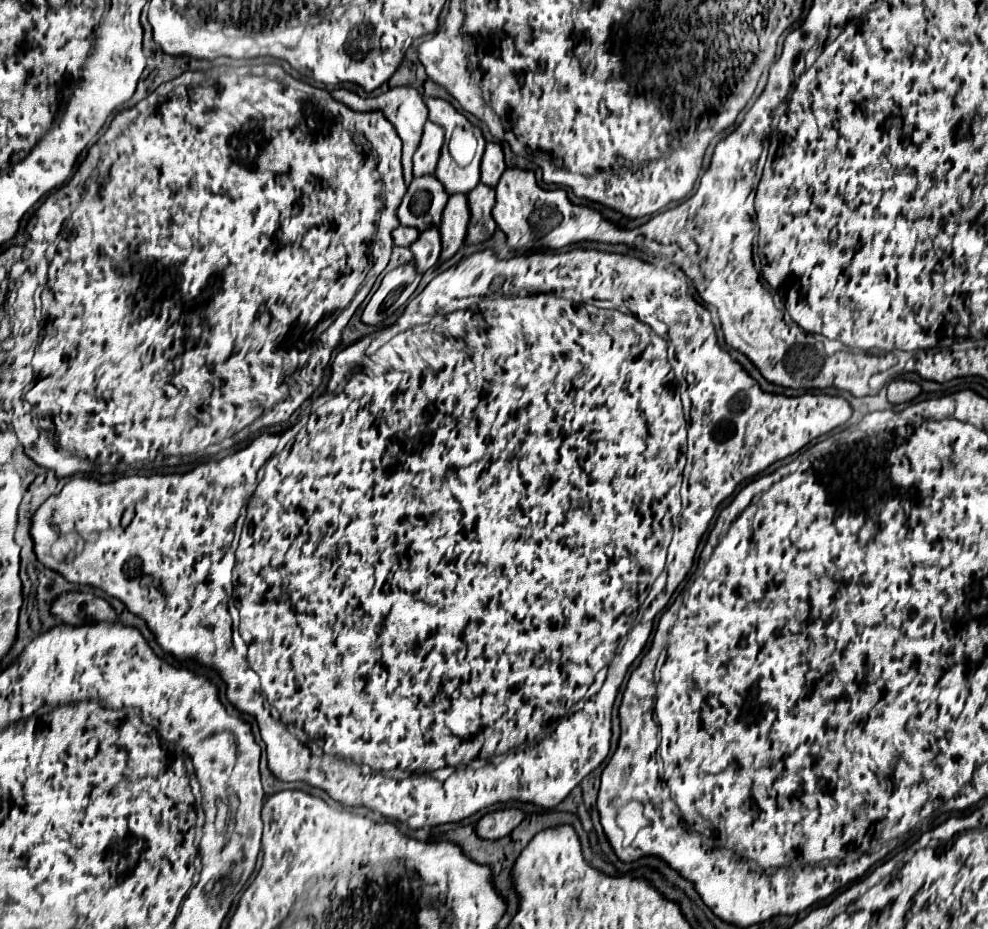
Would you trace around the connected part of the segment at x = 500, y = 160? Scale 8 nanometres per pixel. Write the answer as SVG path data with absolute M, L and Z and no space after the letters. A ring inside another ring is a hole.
M488 143L482 165L480 165L480 181L488 187L496 187L500 175L504 173L506 163L504 163L504 151L500 143Z

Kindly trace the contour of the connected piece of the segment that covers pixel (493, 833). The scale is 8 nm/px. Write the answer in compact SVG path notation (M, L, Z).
M502 809L490 811L476 823L476 833L482 839L502 839L520 825L524 813L520 809Z

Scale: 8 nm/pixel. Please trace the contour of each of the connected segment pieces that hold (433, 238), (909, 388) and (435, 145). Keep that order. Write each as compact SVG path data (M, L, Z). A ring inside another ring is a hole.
M430 227L424 233L420 233L420 237L410 245L410 251L414 255L414 263L416 263L418 273L424 273L432 265L436 265L438 253L440 253L440 233L438 233L438 227Z
M898 379L898 381L892 381L888 385L888 401L896 403L896 405L912 401L914 397L918 397L918 393L920 393L920 385L912 383L912 381Z
M430 121L424 127L424 135L418 151L414 153L414 177L432 175L440 157L440 149L444 143L444 131Z

